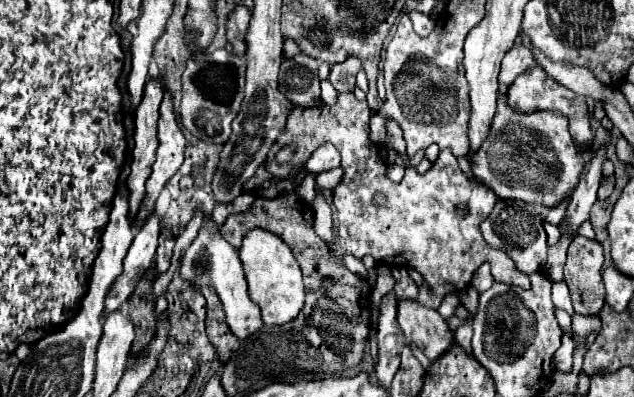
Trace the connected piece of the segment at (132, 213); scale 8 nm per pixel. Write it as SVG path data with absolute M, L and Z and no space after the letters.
M151 80L145 86L145 96L141 100L141 106L135 110L135 132L133 132L133 150L131 150L131 162L129 162L129 178L125 178L125 186L129 186L129 218L131 222L137 216L137 210L141 206L141 200L145 196L145 180L151 174L151 166L155 162L155 150L157 150L157 120L159 120L159 104L163 100L165 86L161 80Z

